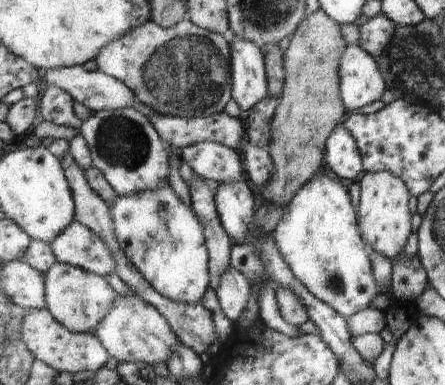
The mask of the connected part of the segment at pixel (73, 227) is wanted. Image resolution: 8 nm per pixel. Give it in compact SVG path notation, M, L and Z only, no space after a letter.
M75 221L50 244L58 262L105 276L115 273L116 263L107 243L91 228Z

